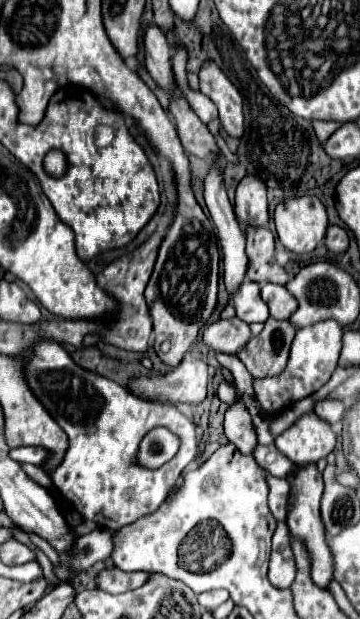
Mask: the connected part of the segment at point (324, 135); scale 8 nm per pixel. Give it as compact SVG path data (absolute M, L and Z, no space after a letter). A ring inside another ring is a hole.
M313 121L315 133L319 135L319 139L321 139L321 141L327 141L339 125L341 125L339 121Z

